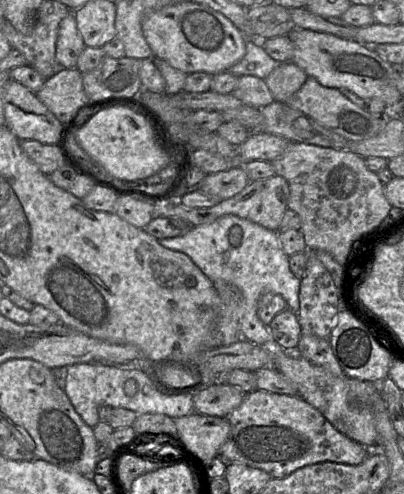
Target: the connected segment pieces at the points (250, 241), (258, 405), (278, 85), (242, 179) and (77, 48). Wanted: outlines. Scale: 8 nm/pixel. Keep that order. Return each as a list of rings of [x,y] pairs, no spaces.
[[[225,214],[209,224],[193,226],[186,234],[159,240],[165,248],[176,250],[188,255],[200,270],[213,282],[222,279],[235,285],[241,291],[238,308],[240,336],[254,344],[273,344],[272,334],[268,325],[257,315],[257,304],[260,296],[266,292],[280,294],[287,302],[287,308],[298,314],[300,280],[290,270],[289,256],[284,252],[278,239],[278,232],[269,230],[248,219],[233,214]]]
[[[256,389],[252,392],[246,393],[242,403],[236,409],[234,409],[227,416],[227,418],[229,420],[231,430],[228,439],[220,449],[219,456],[226,462],[240,462],[248,466],[264,470],[265,472],[269,473],[272,478],[284,478],[302,467],[321,462],[335,462],[348,465],[359,465],[370,455],[371,452],[376,451],[363,446],[362,444],[352,440],[351,438],[338,431],[318,409],[306,402],[300,396],[277,394],[265,390]]]
[[[293,62],[282,63],[266,78],[265,82],[276,101],[283,102],[297,92],[308,75]]]
[[[236,165],[225,171],[207,174],[198,189],[223,200],[241,192],[249,182],[244,166]]]
[[[74,11],[60,22],[56,41],[56,59],[64,69],[76,68],[85,43],[77,29]]]

